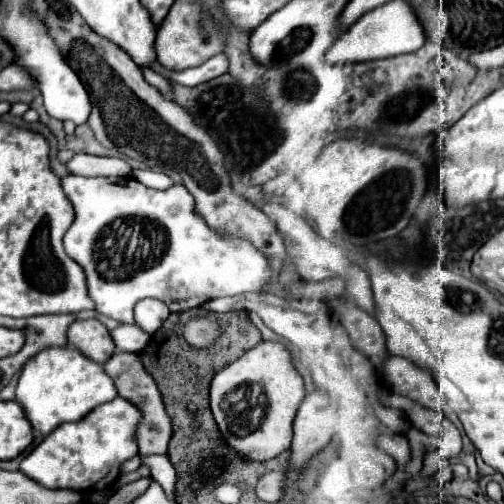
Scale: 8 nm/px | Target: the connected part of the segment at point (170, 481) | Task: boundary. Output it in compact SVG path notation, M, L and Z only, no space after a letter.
M148 455L148 457L142 457L142 463L152 469L152 479L156 483L160 483L160 487L166 493L166 497L174 499L178 475L176 475L176 469L170 463L170 459L166 455Z

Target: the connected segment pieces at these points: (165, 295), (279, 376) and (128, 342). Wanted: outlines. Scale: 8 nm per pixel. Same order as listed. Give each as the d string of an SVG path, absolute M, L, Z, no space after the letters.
M76 175L64 177L62 185L76 211L76 219L64 235L66 253L84 267L96 311L120 323L135 324L133 309L140 299L158 299L166 303L170 311L190 311L218 297L260 291L282 269L280 259L268 259L250 241L210 229L194 211L194 197L184 185L172 185L166 191L156 191L138 183L134 177Z
M264 341L258 347L246 351L240 359L220 369L210 383L210 407L226 443L252 461L268 461L290 447L292 423L304 395L304 381L292 363L292 353L276 341Z
M120 325L114 331L110 331L110 335L116 343L116 351L128 351L128 353L142 351L142 347L146 347L150 339L150 335L138 329L138 325Z

